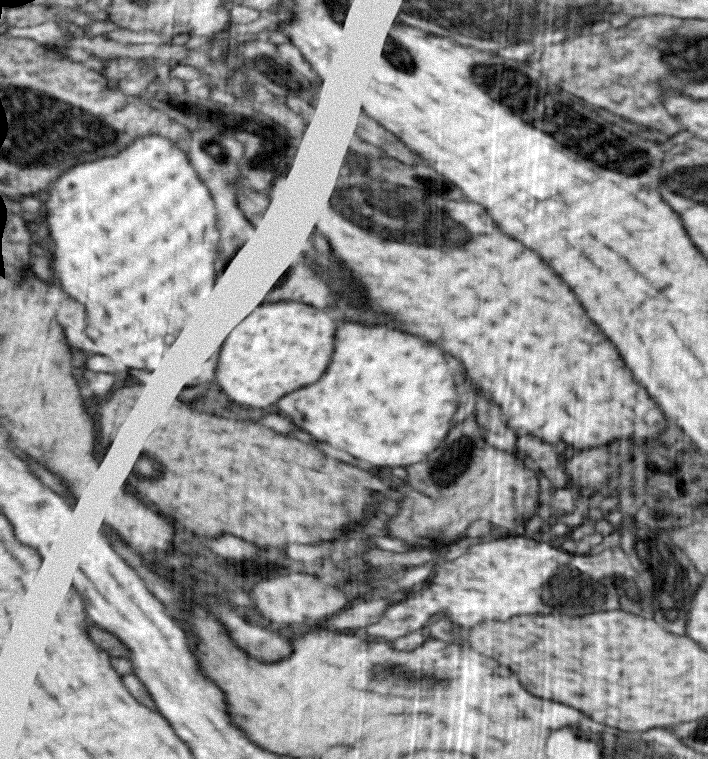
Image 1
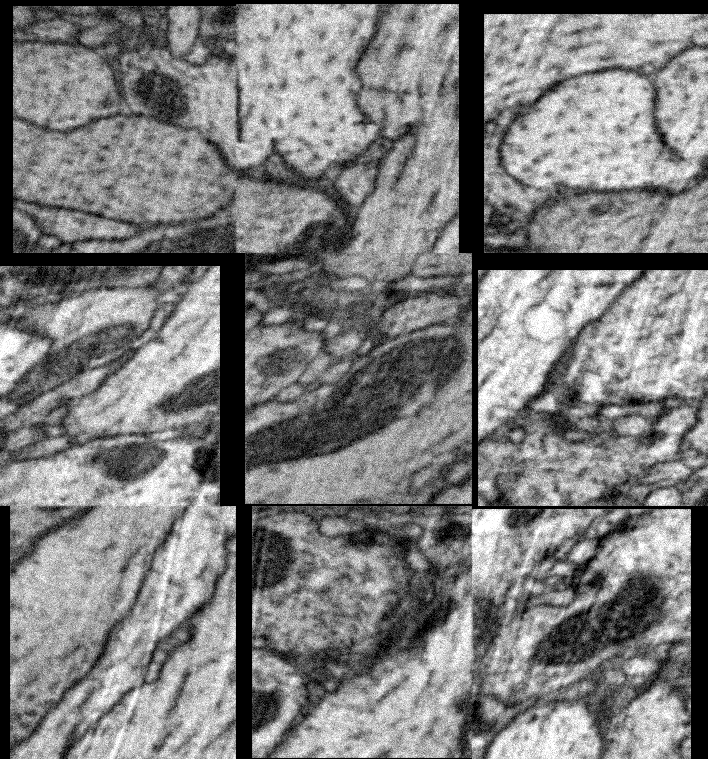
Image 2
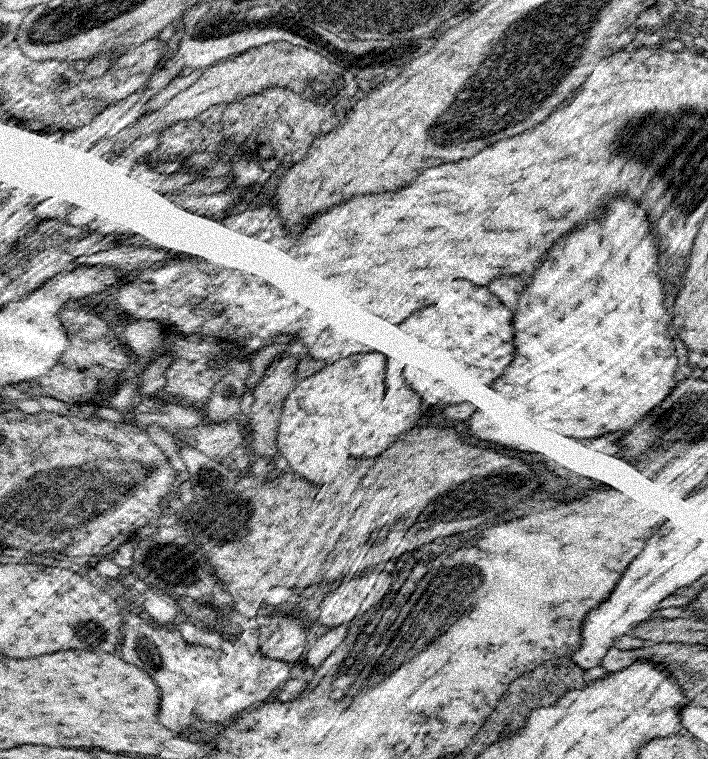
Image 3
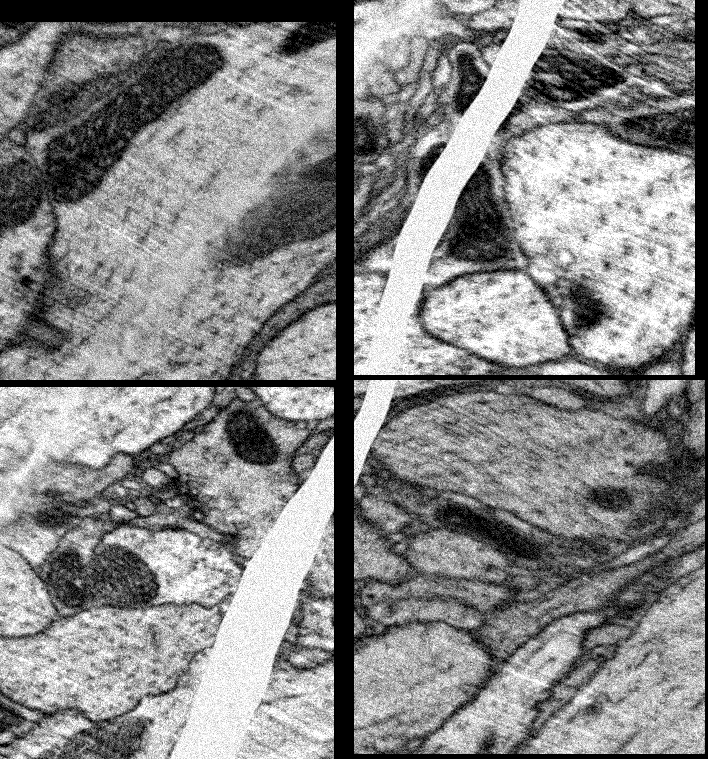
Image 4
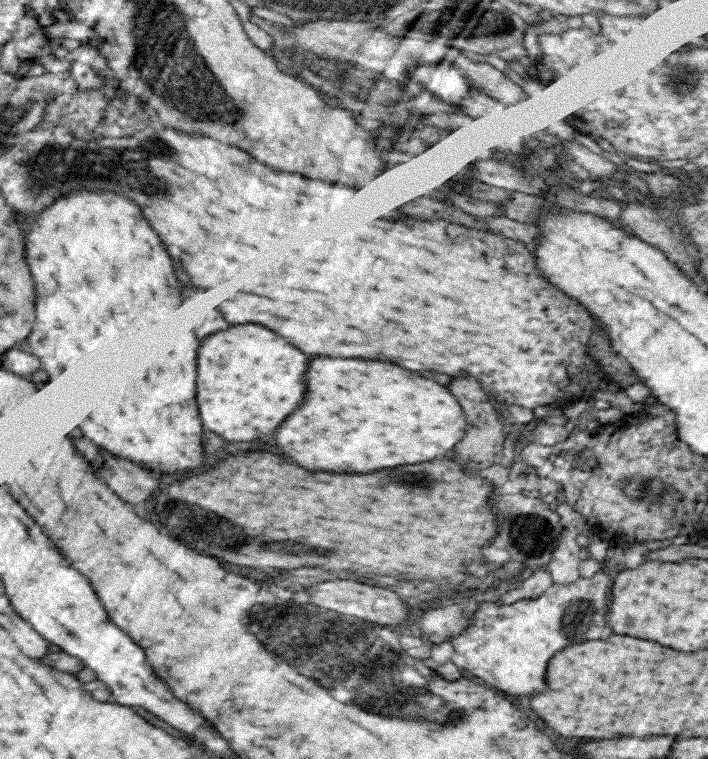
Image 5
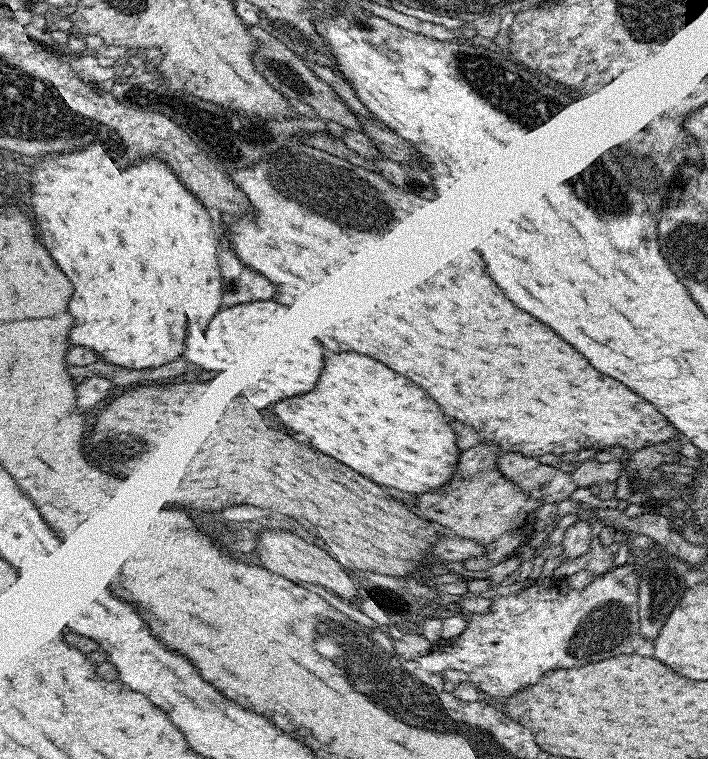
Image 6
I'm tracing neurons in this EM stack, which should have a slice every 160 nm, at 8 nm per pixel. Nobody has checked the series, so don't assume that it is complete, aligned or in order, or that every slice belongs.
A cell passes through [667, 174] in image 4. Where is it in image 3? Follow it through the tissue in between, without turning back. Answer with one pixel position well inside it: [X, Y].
[597, 345]

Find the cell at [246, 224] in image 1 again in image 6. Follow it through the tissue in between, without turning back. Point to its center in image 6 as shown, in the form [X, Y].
[238, 284]

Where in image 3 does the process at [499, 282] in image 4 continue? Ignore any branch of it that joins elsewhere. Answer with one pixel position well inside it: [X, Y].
[459, 331]

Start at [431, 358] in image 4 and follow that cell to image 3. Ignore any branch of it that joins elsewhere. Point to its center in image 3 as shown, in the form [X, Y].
[337, 422]

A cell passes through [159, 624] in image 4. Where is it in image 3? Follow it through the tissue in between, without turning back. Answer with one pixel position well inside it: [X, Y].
[83, 699]

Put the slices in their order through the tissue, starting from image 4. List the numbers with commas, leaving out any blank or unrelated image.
4, 1, 6, 2, 5, 3

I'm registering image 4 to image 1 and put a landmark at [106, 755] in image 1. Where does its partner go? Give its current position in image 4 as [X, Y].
[629, 739]

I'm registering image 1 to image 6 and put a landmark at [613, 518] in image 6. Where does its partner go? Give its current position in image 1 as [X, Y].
[599, 507]

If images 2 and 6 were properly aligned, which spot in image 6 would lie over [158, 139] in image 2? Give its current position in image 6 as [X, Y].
[602, 684]

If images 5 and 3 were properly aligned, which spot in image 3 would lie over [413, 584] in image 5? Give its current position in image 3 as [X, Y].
[328, 575]

